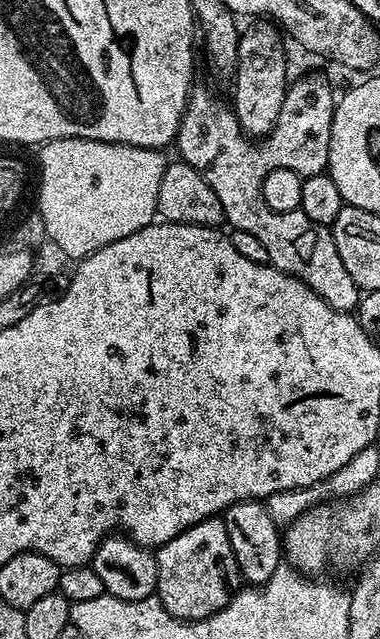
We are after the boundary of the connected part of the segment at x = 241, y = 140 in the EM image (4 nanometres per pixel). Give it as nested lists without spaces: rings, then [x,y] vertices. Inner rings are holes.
[[[305,75],[288,84],[283,97],[283,109],[279,109],[279,121],[269,130],[268,135],[260,141],[254,141],[241,130],[237,115],[232,106],[225,103],[209,87],[192,88],[189,104],[185,106],[185,112],[181,118],[181,124],[177,130],[175,148],[179,154],[180,162],[191,165],[215,189],[215,197],[219,197],[219,205],[223,205],[225,223],[233,231],[251,233],[251,237],[257,238],[263,249],[267,249],[267,257],[272,266],[279,268],[283,273],[295,276],[299,281],[306,283],[327,305],[334,307],[336,311],[352,312],[359,302],[359,292],[355,281],[351,281],[342,259],[339,257],[339,249],[335,249],[332,230],[307,217],[300,209],[295,211],[276,211],[267,205],[263,197],[263,181],[267,173],[275,169],[291,169],[301,176],[322,174],[329,166],[329,142],[331,141],[331,121],[335,106],[335,94],[329,88],[329,83],[321,75]]]

